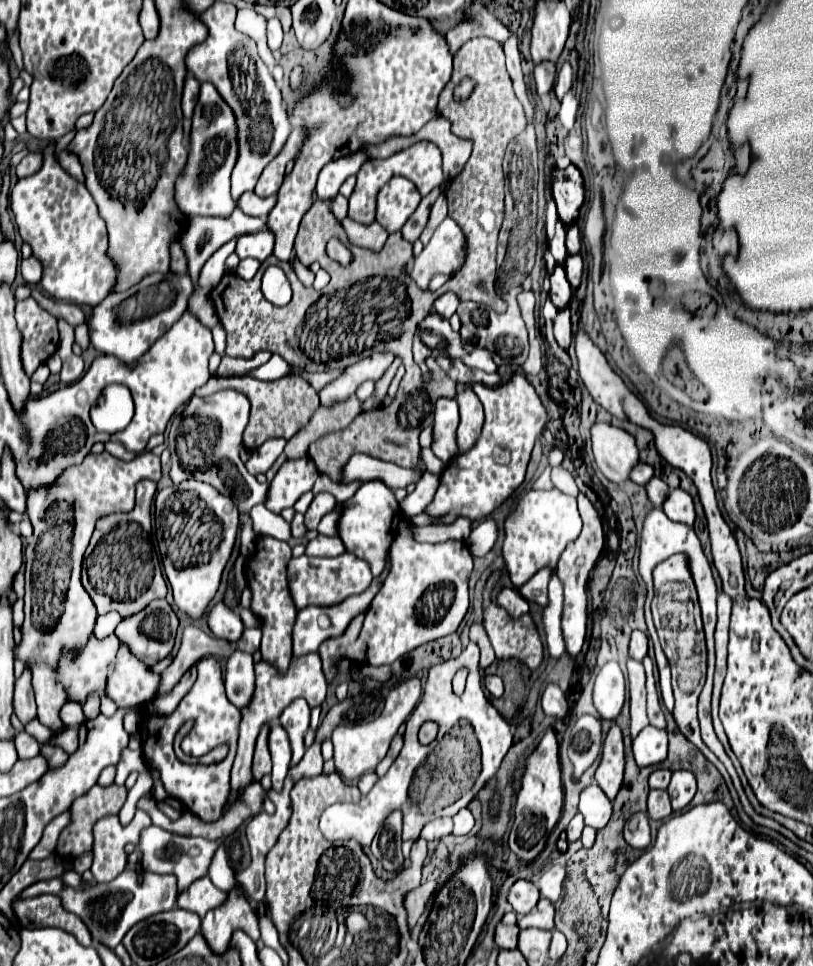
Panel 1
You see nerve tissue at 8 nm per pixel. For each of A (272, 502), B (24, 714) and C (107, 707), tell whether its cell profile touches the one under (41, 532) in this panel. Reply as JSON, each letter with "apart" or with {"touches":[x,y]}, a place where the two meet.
{"A":"apart","B":{"touches":[33,691]},"C":{"touches":[58,676]}}

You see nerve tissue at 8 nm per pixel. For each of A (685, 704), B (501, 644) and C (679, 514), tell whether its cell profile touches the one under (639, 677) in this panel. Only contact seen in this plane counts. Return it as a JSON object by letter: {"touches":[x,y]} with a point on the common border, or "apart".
{"A":"apart","B":"apart","C":"apart"}

